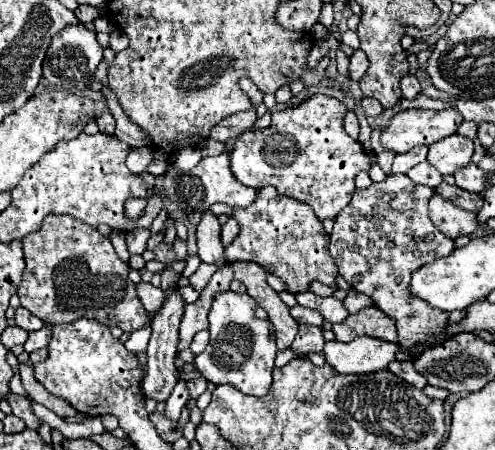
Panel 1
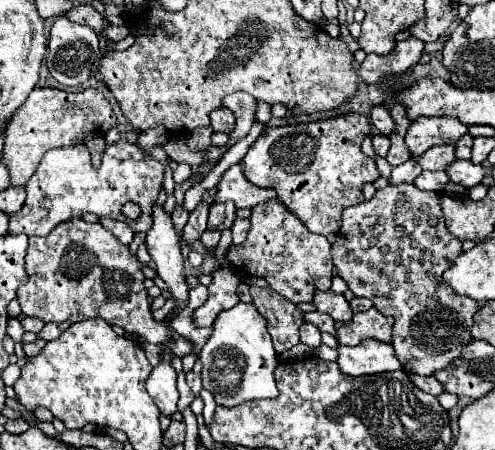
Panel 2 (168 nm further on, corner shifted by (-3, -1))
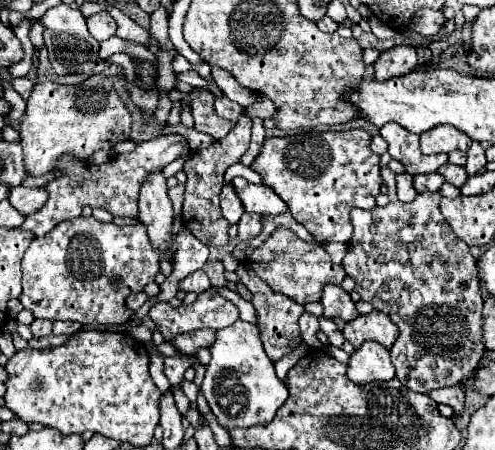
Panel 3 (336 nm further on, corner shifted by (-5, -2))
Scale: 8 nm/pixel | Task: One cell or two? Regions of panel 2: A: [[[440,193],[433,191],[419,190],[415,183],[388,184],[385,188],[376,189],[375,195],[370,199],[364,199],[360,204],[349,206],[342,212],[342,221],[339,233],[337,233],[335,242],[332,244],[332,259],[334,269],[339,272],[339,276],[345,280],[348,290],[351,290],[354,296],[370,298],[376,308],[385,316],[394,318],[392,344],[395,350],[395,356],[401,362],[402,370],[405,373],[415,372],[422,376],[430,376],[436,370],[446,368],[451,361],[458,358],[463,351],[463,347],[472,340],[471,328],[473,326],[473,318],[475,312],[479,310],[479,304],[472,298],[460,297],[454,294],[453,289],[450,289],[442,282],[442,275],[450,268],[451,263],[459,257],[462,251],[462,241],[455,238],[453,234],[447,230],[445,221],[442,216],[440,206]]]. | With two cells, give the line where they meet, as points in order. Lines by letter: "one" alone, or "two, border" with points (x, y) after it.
A: one

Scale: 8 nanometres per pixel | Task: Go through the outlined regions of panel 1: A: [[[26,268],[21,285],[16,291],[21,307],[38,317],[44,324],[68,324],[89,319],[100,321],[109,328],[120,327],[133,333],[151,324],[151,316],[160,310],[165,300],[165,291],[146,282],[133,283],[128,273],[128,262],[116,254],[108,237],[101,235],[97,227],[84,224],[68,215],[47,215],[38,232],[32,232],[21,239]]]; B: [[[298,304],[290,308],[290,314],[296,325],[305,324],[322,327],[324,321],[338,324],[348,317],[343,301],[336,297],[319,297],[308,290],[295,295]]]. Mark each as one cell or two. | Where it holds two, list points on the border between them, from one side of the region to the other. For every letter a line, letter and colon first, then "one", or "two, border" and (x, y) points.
A: two, border (136, 285), (137, 296), (143, 308), (150, 316)
B: two, border (298, 304), (317, 310), (325, 320)

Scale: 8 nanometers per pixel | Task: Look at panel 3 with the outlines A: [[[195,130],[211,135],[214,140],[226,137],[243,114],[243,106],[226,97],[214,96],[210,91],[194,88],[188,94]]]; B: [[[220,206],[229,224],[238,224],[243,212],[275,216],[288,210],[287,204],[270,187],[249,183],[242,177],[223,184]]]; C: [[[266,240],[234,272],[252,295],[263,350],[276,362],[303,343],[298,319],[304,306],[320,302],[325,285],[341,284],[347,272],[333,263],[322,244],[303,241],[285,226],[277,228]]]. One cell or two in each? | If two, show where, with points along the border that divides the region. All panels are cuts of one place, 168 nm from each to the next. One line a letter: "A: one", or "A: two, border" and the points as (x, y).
A: two, border (215, 96), (213, 109), (216, 114), (219, 117), (230, 119), (234, 123)
B: two, border (232, 182), (232, 186), (245, 211)
C: two, border (244, 263), (250, 266), (274, 291), (288, 296), (303, 306)

